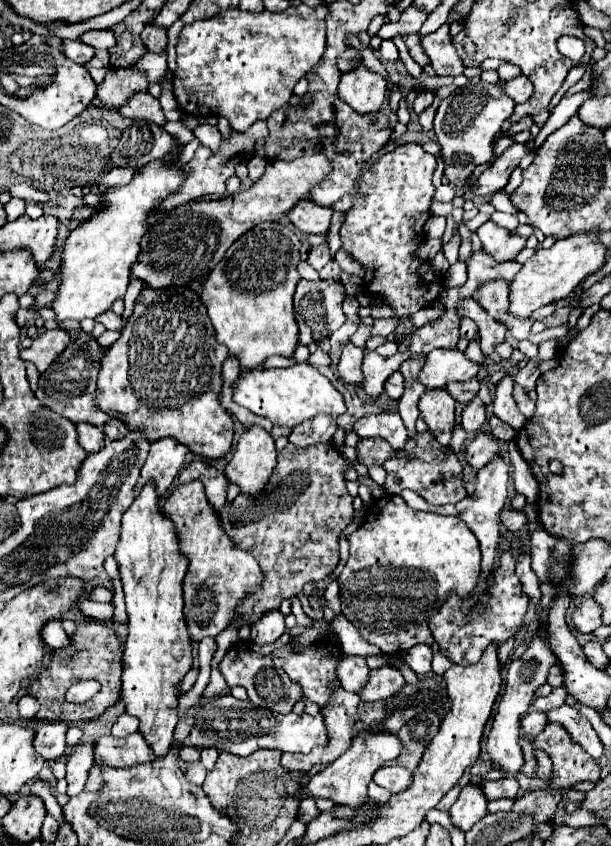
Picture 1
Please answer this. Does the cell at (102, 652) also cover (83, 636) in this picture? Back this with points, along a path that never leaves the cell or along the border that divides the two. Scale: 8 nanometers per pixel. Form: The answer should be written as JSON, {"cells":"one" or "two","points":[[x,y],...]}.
{"cells":"one","points":[[92,646]]}

